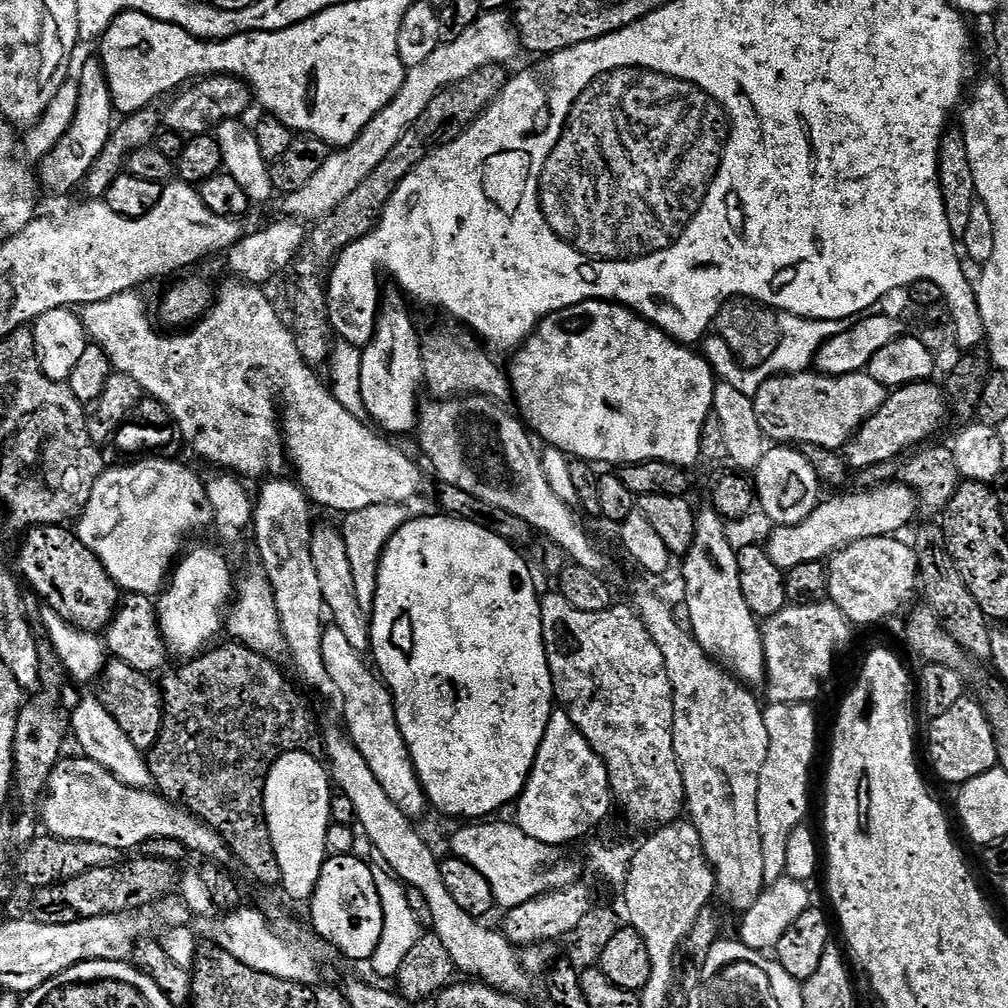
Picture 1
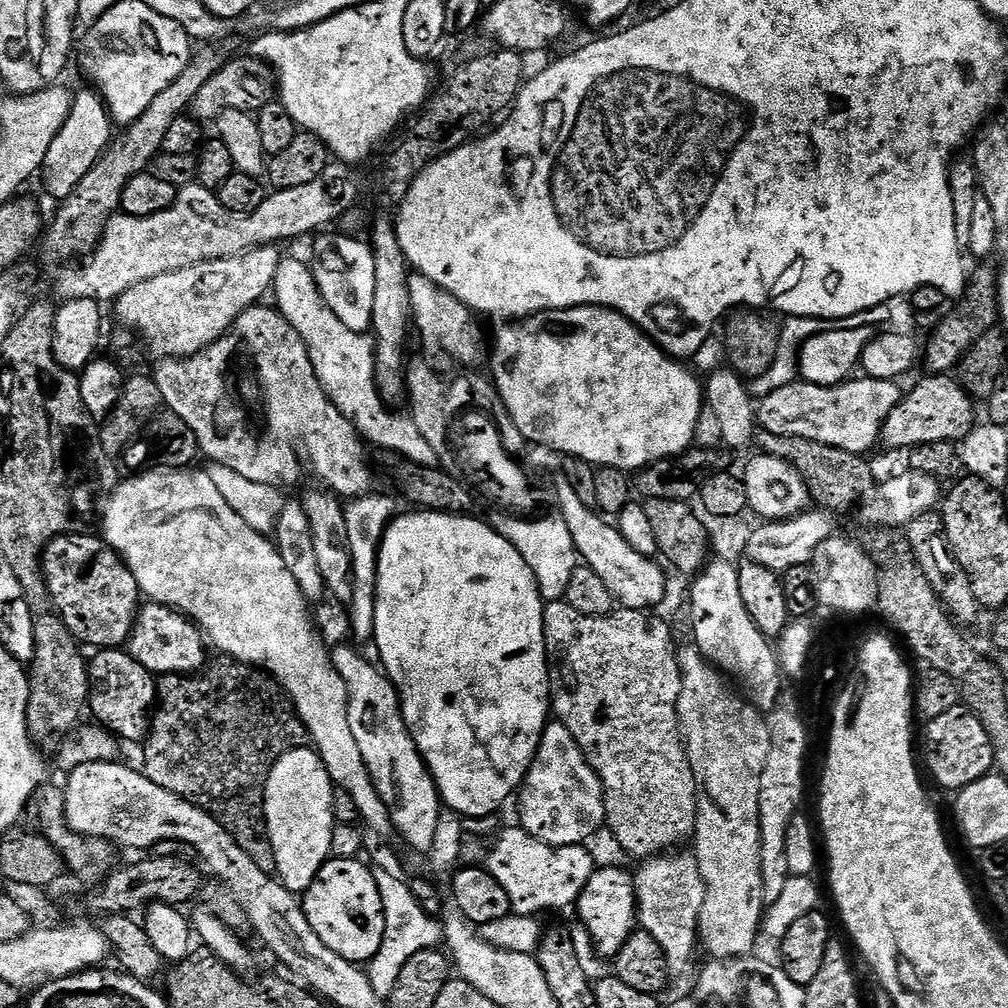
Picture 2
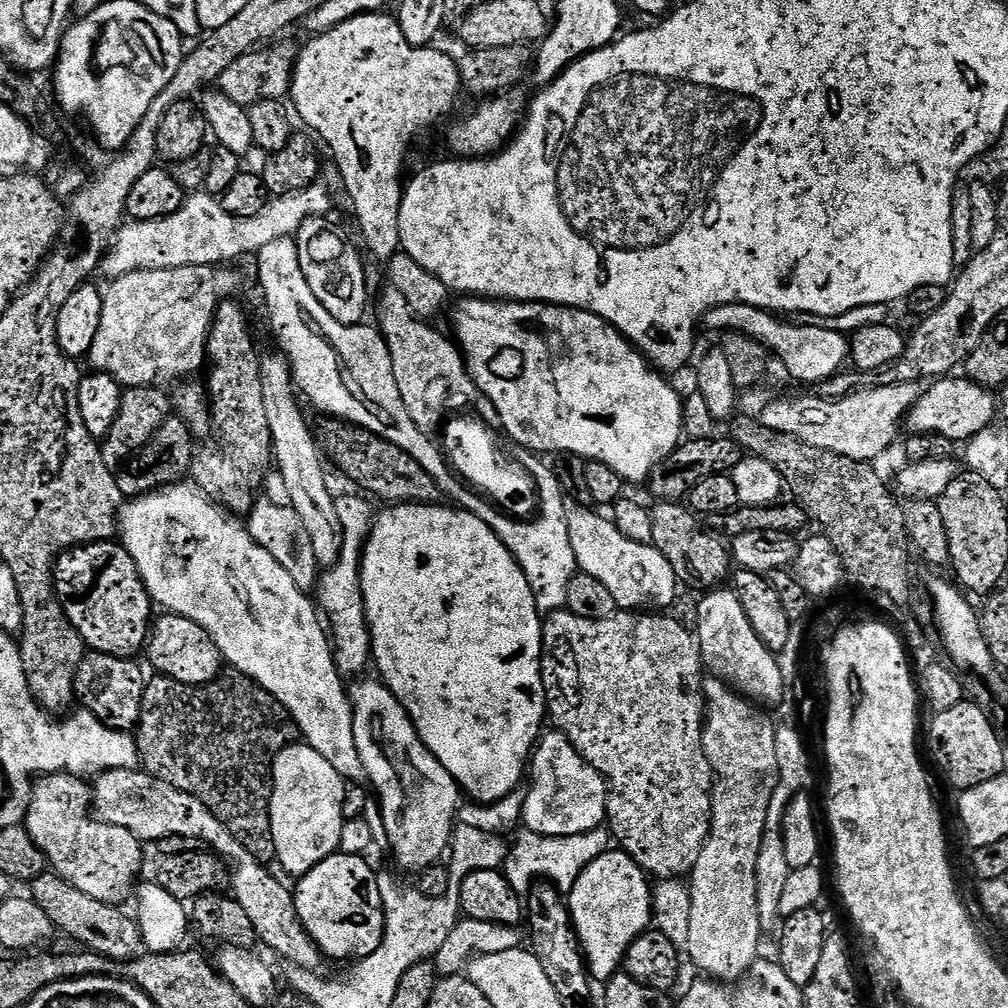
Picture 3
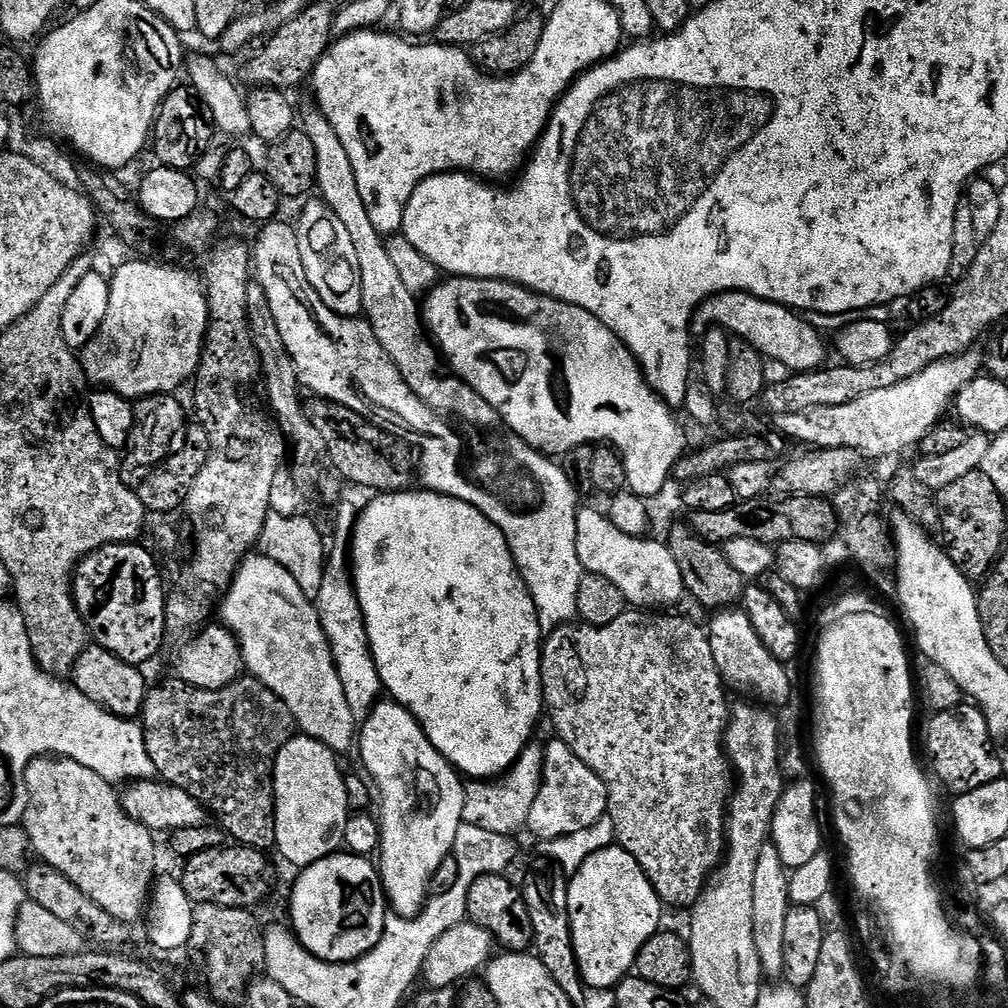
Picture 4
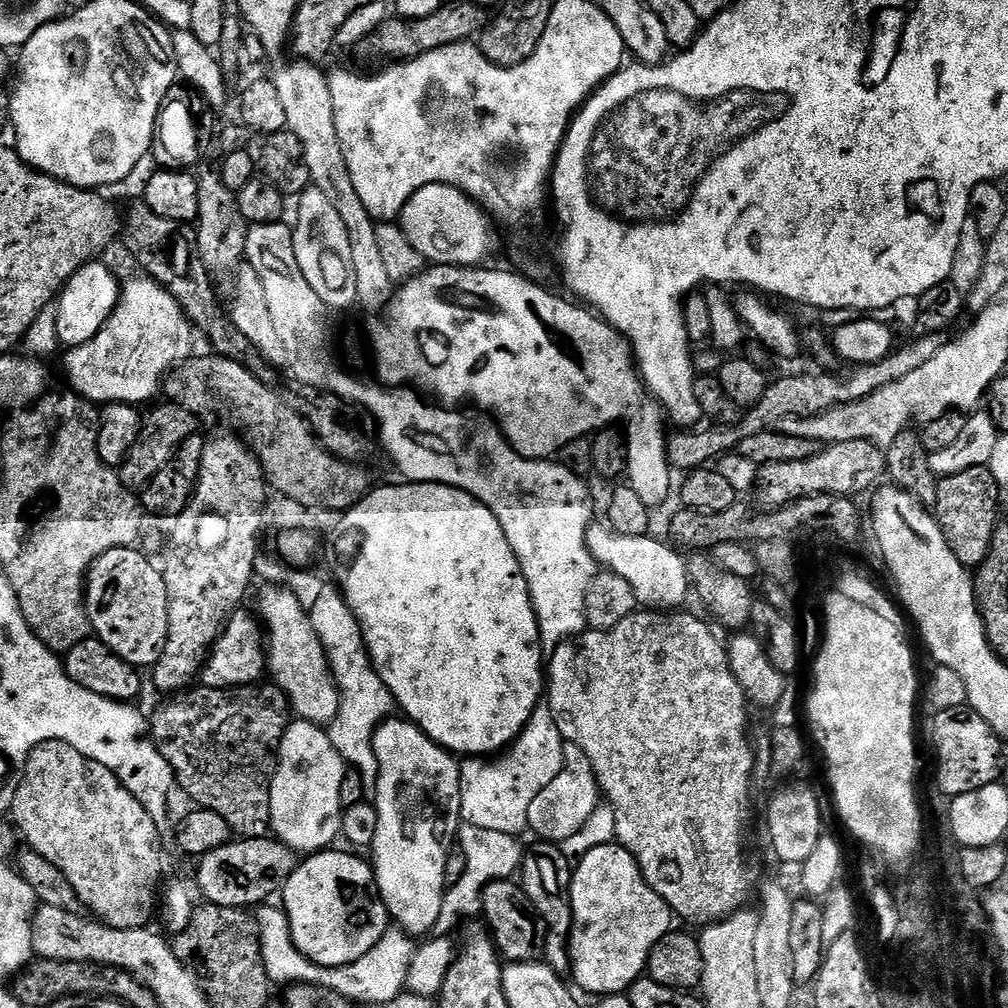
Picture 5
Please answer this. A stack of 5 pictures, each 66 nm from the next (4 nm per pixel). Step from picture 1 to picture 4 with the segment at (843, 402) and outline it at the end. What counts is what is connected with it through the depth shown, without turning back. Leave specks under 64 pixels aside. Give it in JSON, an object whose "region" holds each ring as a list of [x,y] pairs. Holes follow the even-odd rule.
{"region":[[[976,350],[963,352],[942,362],[926,366],[914,378],[889,386],[887,390],[874,390],[874,394],[862,394],[854,402],[842,406],[815,408],[798,414],[782,414],[774,424],[784,436],[801,440],[804,446],[816,448],[849,448],[861,457],[892,456],[903,448],[916,446],[923,436],[941,423],[944,411],[953,407],[957,394],[982,372],[982,356]]]}

